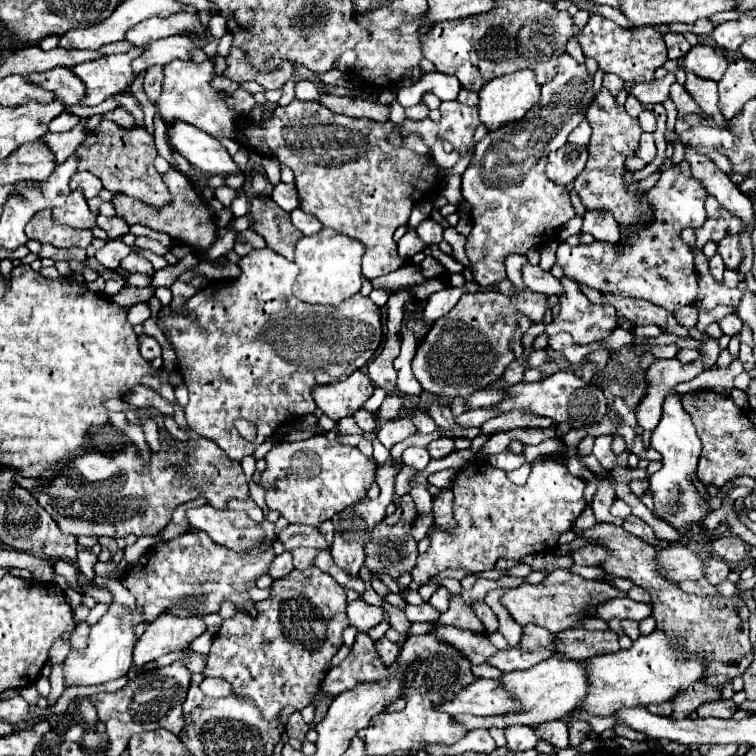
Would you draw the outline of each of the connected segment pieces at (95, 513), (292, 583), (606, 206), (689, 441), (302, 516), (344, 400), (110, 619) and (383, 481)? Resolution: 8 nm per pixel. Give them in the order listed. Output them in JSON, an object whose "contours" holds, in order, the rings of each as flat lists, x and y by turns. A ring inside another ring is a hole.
{"contours":[[[188,432,188,436,190,436,190,440,188,440,188,442,178,442,176,448,170,448,170,446,166,444,164,436,162,436,162,438,160,438,160,440,162,440,162,450,160,450,158,454,152,454,150,462,144,462,144,460,140,458,140,454,138,454,138,450,136,450,134,444,128,444,124,450,114,452,114,454,86,452,86,454,82,454,82,456,76,456,64,470,58,472,58,476,54,478,54,482,52,482,44,492,40,492,36,498,38,498,40,506,58,522,58,526,60,526,60,530,62,530,64,534,72,534,72,536,110,536,110,538,126,538,128,534,136,534,136,536,152,536,152,534,158,534,158,532,170,522,172,512,174,512,176,506,180,506,180,504,184,504,184,502,188,502,188,500,194,500,194,498,198,498,198,496,208,498,208,502,210,502,214,508,218,508,218,510,224,510,224,508,226,508,226,502,228,502,230,498,246,500,246,498,248,498,248,480,246,480,246,476,244,476,244,472,242,472,242,466,240,466,238,462,232,462,214,442,206,440,204,436,198,436,198,434,192,434,192,432]],[[310,566,302,572,292,570,286,578,274,580,270,598,256,602,254,616,238,610,234,618,222,622,208,652,204,676,228,680,234,688,234,694,252,698,266,720,276,718,284,706,302,710,312,702,314,692,320,688,320,682,330,668,330,660,342,646,342,632,346,626,348,618,344,588,330,574,318,570,316,566]],[[602,88,598,96,594,98,594,102,588,106,586,120,590,122,594,130,590,144,588,144,590,156,588,156,586,168,574,180,574,190,580,196,586,210,596,210,600,216,604,216,606,212,612,212,626,240,632,232,642,230,652,220,652,216,644,218,644,210,642,210,644,204,642,204,642,198,638,198,638,182,634,184,624,182,624,174,628,172,626,160,636,156,638,146,640,146,640,136,644,130,636,118,628,116,624,106,618,106,616,98,606,88]],[[670,390,662,404,662,420,658,428,652,432,652,448,662,454,662,470,650,476,650,490,654,498,654,514,662,520,666,520,674,528,684,528,692,522,700,522,708,512,710,506,706,498,692,486,692,474,696,470,698,458,700,458,700,440,696,436,694,424,690,414,682,410,680,394]],[[322,434,302,442,278,444,266,454,266,462,268,468,260,480,266,488,266,506,280,512,290,524,308,526,320,526,324,520,366,498,376,468,376,460,366,458,356,446,328,442]],[[356,370,348,378,334,382,330,386,312,388,316,406,336,422,340,418,352,416,356,410,360,410,360,406,372,396,372,392,374,392,374,384,360,370]],[[110,604,110,610,90,628,88,636,88,646,84,654,68,654,64,662,64,678,66,684,76,684,76,686,90,686,90,684,102,684,110,682,114,678,124,676,130,666,132,666,132,652,134,652,134,642,136,630,134,630,134,612,124,606,124,604]],[[392,458,388,460,386,466,380,466,376,472,376,484,380,486,380,496,378,500,388,506,394,500,394,476,396,476,396,468]]]}

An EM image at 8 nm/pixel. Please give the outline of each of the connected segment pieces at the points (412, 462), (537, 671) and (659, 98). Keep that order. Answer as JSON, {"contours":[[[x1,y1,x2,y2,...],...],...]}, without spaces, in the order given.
{"contours":[[[406,448,402,454,402,460,406,466,412,466,416,470,424,470,430,462,430,454,426,448]],[[554,654,552,658,532,666,526,672,506,674,502,678,502,684,506,686,506,690,510,690,522,702,522,710,510,712,510,714,504,714,504,716,486,716,486,718,478,718,478,716,470,716,470,714,458,714,456,720,462,722,468,730,490,728,490,726,506,728,506,726,512,726,512,724,550,722,550,720,556,720,556,718,564,718,572,710,576,710,580,700,586,698,588,686,590,686,588,674,586,674,586,662,572,660,572,658,562,658,560,654]],[[666,74,662,80,654,80,654,82,642,82,642,84,634,84,632,88,628,88,628,92,632,96,636,96,642,104,654,104,654,102,664,102,670,96,670,86,674,84,674,74]]]}

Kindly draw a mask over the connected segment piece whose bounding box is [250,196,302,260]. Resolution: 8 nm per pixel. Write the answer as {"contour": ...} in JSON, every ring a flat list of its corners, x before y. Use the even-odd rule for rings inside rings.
{"contour":[[256,196,250,202,252,228,264,236,268,248,282,254,286,260,294,260,294,246,302,238,302,232,292,226,290,214,274,204,266,196]]}

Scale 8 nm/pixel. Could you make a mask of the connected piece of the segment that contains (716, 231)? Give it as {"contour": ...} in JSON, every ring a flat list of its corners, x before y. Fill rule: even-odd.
{"contour":[[710,194,706,196,706,222,694,230,694,236,696,236,696,244,692,246,692,252,700,252,702,246,708,242,708,240,714,240,714,242,720,242,722,238,730,236,730,234,740,234,746,224,734,216,734,214,728,214,728,210,722,210,722,206,718,206,716,198,710,198]]}

